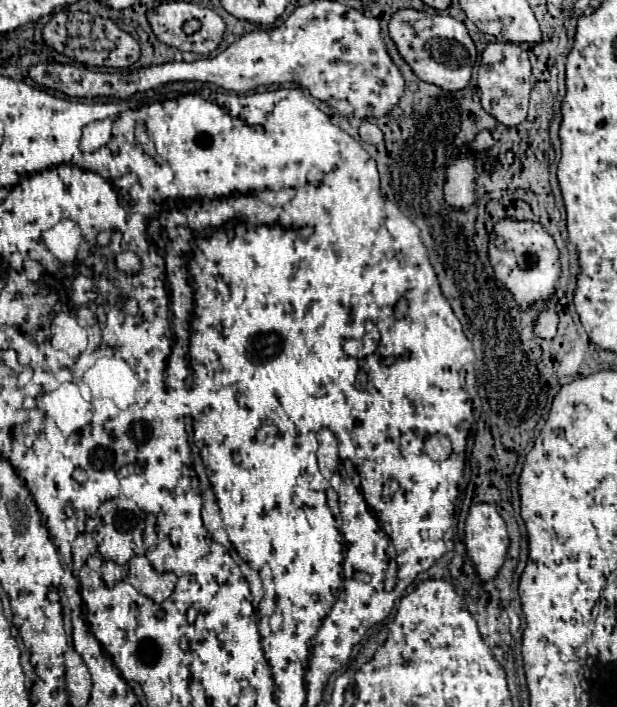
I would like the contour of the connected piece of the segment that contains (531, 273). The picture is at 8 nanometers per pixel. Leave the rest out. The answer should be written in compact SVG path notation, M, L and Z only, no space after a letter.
M502 218L496 222L496 230L488 248L488 258L496 278L512 292L520 310L528 310L538 300L550 300L562 274L558 254L560 252L554 244L554 238L542 228L540 222L512 218Z

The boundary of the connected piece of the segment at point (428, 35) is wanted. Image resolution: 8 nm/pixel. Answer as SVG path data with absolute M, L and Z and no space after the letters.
M398 10L390 20L390 36L396 42L400 56L410 64L420 80L444 90L462 90L468 86L476 64L476 46L460 20L448 14Z

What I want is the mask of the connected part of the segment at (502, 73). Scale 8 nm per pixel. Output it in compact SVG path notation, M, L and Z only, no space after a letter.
M502 42L502 44L488 44L480 70L478 70L478 88L482 90L482 106L486 112L490 112L500 124L504 126L516 126L522 120L526 120L528 112L528 98L530 98L530 60L528 54L512 42Z

